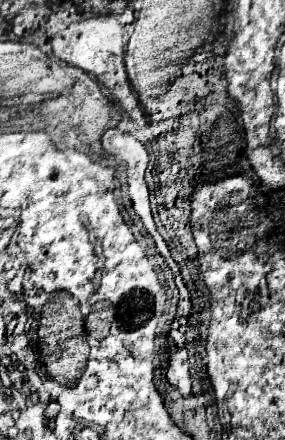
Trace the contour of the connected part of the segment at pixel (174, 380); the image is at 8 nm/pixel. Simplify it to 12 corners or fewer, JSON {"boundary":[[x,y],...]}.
{"boundary":[[186,348],[170,350],[166,378],[183,397],[191,394]]}

